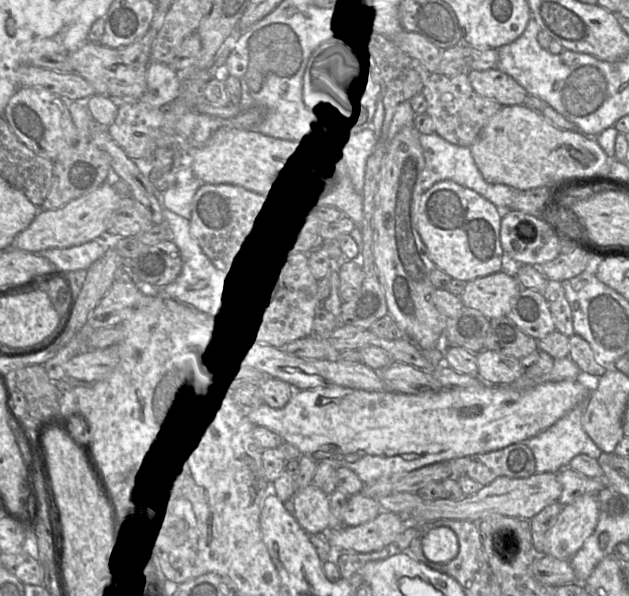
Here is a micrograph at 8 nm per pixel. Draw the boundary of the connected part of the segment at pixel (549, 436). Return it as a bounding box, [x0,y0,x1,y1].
[525,403,602,473]

